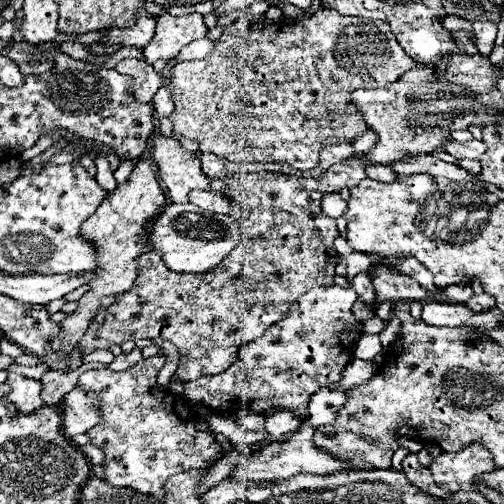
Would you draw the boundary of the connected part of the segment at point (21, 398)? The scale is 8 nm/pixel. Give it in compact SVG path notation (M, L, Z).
M8 373L6 383L10 385L8 391L8 399L12 403L16 403L16 407L20 409L20 413L34 413L34 409L42 407L42 383L36 379L28 379L24 375L16 375L16 373Z

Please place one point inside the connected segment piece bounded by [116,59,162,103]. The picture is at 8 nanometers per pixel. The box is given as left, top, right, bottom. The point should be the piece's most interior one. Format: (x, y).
(145, 81)

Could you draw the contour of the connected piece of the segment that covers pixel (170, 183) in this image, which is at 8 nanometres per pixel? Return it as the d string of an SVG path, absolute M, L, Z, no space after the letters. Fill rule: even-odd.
M164 135L154 137L152 157L158 165L158 175L164 181L172 203L186 203L192 189L210 189L208 179L202 173L200 159L186 151L178 139Z

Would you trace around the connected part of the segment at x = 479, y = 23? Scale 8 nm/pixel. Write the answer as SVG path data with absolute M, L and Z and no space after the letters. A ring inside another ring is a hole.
M476 19L472 21L472 31L476 37L476 49L480 55L488 57L492 53L494 47L494 39L496 39L496 25L492 25L486 19Z

